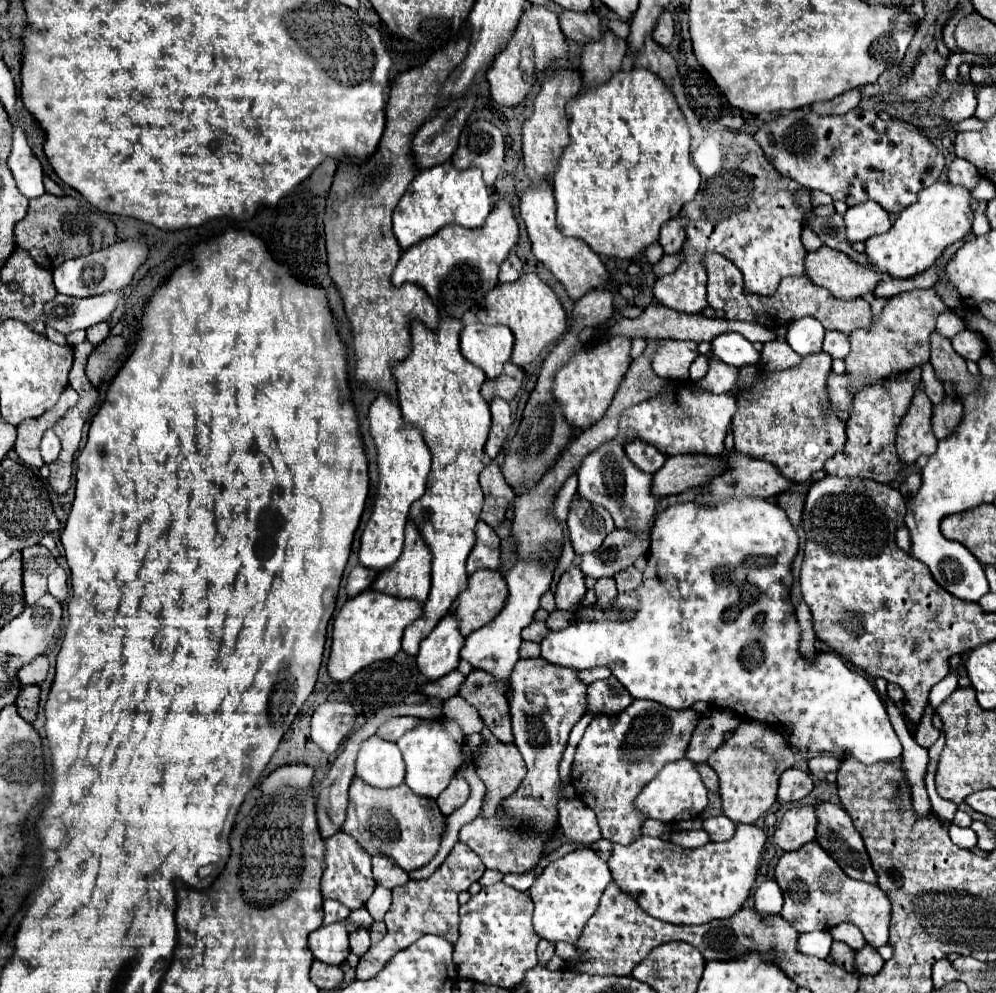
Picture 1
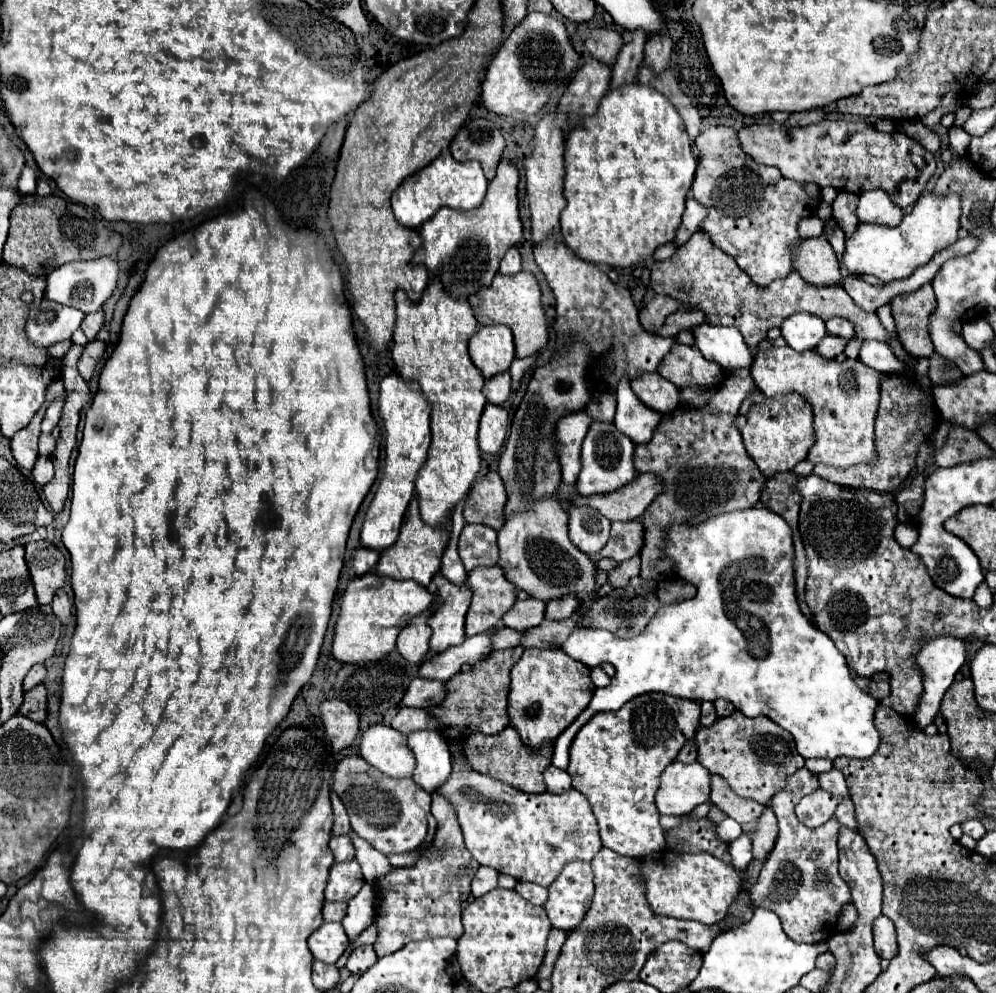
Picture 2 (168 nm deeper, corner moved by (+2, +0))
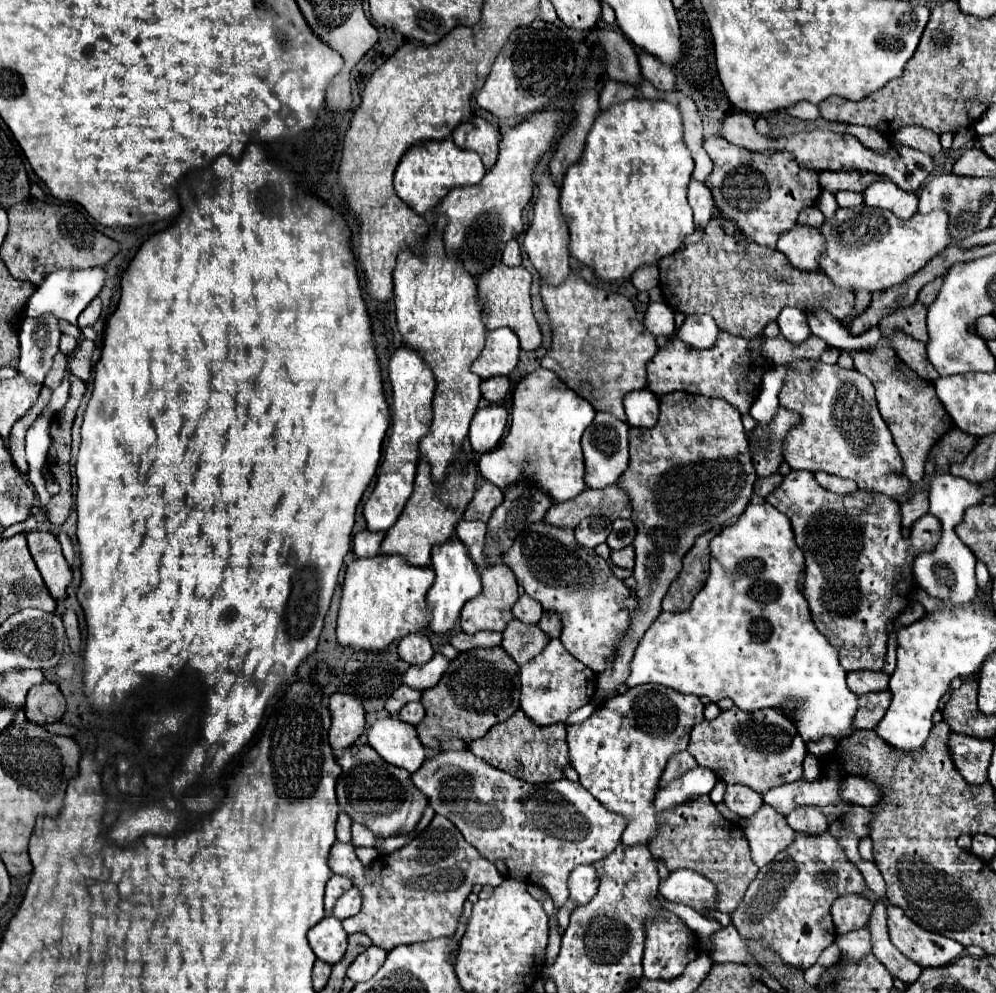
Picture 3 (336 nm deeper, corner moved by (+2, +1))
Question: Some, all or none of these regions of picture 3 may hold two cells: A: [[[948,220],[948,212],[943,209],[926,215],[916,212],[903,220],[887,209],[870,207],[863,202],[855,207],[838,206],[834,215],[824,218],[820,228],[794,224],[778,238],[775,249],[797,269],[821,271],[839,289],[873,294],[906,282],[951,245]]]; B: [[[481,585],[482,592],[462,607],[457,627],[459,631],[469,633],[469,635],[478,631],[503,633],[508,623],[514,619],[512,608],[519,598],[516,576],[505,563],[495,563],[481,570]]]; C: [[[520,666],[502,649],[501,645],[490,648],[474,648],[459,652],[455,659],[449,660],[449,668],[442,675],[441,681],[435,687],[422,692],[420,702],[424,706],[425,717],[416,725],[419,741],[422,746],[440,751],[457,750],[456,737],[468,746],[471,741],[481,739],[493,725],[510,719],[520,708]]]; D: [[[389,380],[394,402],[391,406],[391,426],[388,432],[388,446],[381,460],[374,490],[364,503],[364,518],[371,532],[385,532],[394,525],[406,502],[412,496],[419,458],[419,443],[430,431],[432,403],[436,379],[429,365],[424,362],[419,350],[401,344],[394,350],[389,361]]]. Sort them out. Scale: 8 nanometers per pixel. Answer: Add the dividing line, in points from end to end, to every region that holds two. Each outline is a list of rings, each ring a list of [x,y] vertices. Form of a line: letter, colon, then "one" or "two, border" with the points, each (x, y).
A: two, border (819, 228), (823, 240), (823, 248), (818, 260), (819, 270)
B: one
C: one
D: one

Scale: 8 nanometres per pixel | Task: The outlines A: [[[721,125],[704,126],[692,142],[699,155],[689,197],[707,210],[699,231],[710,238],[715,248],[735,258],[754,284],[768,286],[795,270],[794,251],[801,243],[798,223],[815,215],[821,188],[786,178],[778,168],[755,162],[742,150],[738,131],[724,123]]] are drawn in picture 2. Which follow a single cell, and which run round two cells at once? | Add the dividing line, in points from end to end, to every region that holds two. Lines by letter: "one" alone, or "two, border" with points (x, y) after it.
A: one

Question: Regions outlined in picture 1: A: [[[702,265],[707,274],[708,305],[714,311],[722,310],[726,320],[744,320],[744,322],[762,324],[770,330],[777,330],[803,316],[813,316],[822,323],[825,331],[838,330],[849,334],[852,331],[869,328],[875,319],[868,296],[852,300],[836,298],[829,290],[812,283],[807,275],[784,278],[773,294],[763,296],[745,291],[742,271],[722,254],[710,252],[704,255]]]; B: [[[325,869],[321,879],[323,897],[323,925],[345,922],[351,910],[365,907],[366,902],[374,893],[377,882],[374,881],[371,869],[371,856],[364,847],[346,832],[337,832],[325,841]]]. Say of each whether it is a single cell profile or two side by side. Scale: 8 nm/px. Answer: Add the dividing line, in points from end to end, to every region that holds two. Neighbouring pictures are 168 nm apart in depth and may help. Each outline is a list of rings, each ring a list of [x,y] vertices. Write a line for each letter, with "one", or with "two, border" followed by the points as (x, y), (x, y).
A: one
B: two, border (323, 899), (337, 900), (350, 911)

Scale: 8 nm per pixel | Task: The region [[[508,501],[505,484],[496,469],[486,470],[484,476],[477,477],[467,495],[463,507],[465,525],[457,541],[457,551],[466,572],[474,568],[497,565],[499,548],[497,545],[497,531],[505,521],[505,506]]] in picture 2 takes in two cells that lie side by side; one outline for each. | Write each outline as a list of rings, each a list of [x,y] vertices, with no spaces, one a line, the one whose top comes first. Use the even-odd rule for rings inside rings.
[[[496,469],[486,470],[484,476],[477,477],[467,495],[463,507],[465,523],[477,523],[491,526],[494,531],[500,530],[505,521],[505,506],[508,501],[505,484]]]
[[[465,523],[457,541],[457,551],[468,573],[474,568],[497,565],[497,531],[484,524]]]

